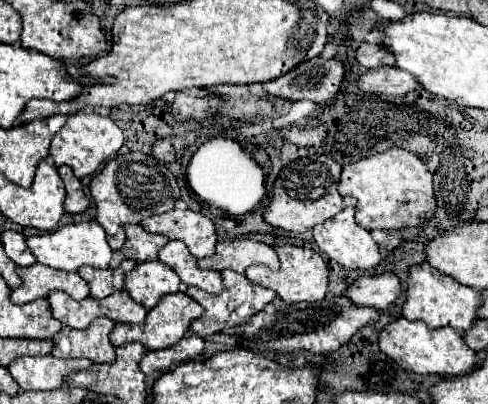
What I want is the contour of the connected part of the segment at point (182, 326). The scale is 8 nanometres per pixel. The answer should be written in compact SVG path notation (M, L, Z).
M175 293L175 295L167 295L163 297L157 307L153 307L143 323L143 327L137 327L137 325L125 325L125 323L117 323L113 333L111 333L111 341L115 347L121 347L125 343L133 343L133 341L139 341L139 343L145 343L145 347L149 351L153 349L165 349L165 347L173 347L173 343L179 343L181 337L189 331L189 325L191 321L199 319L201 313L205 313L205 309L201 305L197 305L187 293Z

